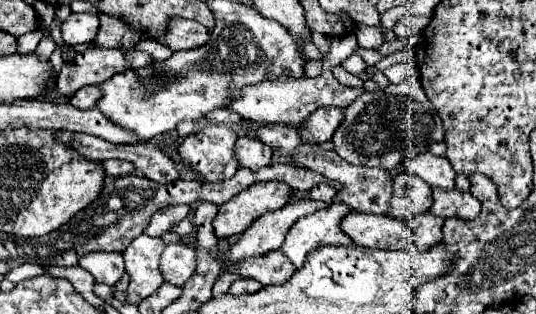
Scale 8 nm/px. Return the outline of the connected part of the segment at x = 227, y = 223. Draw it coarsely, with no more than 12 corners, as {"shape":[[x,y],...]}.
{"shape":[[255,183],[219,207],[219,239],[241,235],[267,211],[285,207],[293,189]]}

